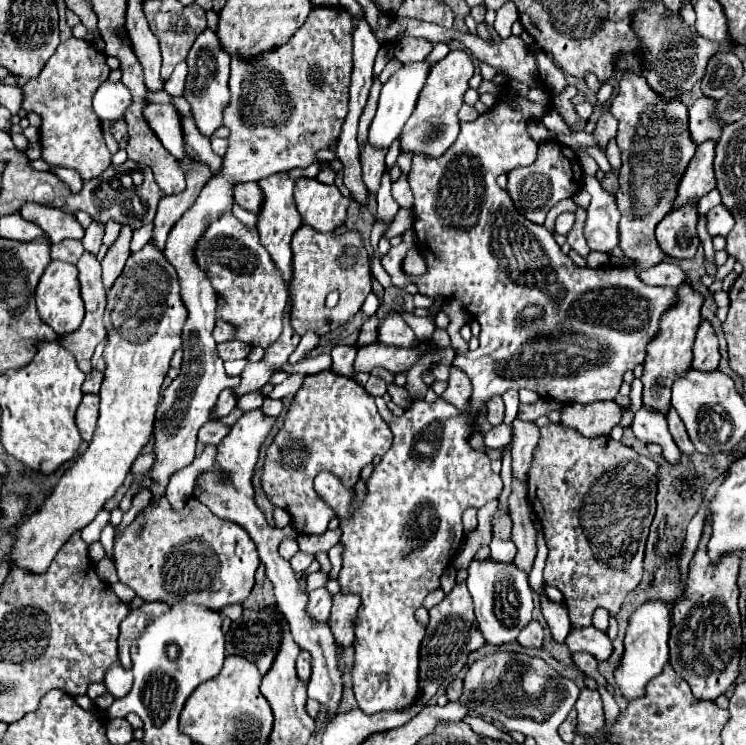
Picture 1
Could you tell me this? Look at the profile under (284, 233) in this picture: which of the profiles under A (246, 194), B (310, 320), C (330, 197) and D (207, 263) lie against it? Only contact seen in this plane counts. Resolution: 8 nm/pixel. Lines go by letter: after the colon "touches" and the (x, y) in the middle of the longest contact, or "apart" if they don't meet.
A: touches (260, 197)
B: touches (291, 254)
C: touches (295, 203)
D: touches (271, 256)

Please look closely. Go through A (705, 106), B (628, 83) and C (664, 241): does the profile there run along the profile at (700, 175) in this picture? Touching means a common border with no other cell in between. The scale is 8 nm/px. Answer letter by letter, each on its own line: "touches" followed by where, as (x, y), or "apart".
A: touches (706, 140)
B: touches (681, 177)
C: touches (683, 205)

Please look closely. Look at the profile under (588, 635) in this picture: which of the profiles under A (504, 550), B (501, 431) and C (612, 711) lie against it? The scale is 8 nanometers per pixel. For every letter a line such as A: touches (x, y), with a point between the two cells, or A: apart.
A: apart
B: apart
C: apart

